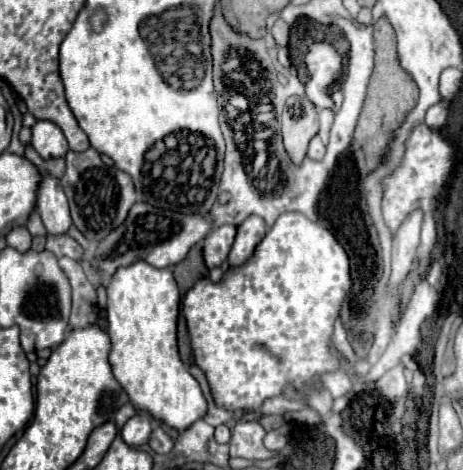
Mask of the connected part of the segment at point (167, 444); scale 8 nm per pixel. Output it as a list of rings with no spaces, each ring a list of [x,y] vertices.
[[[155,427],[149,439],[149,445],[155,453],[169,453],[173,449],[173,439],[161,427]]]

